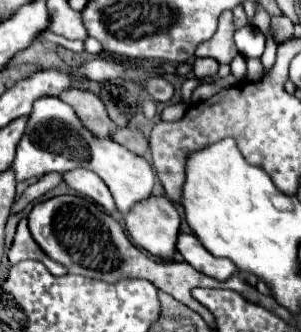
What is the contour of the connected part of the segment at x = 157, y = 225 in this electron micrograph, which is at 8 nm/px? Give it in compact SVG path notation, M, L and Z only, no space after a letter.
M151 195L133 205L125 215L125 227L131 235L131 241L161 259L171 259L177 253L175 241L179 223L181 217L167 197Z

